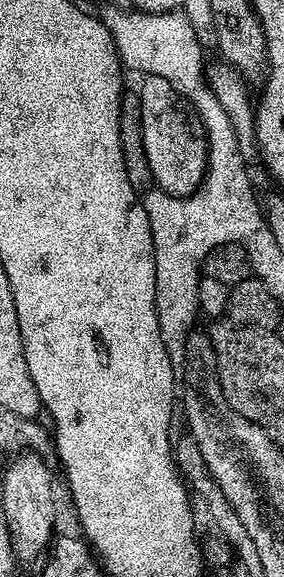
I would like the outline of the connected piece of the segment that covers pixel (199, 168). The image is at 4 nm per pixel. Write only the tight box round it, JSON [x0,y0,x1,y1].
[139,76,209,198]

